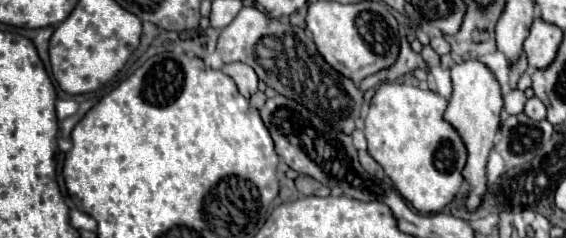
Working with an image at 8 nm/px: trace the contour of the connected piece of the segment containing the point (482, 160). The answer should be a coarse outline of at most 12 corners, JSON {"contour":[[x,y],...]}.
{"contour":[[478,60],[452,66],[444,118],[468,148],[468,208],[486,188],[502,92]]}

